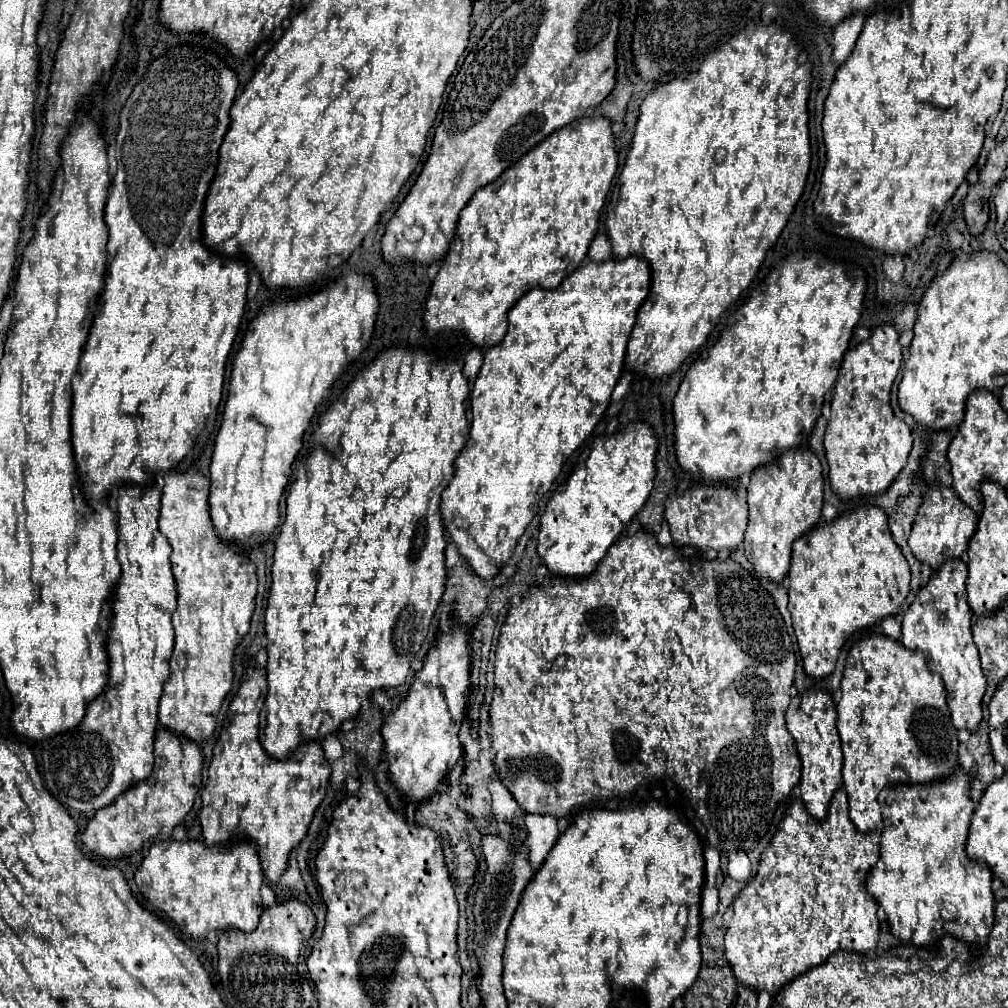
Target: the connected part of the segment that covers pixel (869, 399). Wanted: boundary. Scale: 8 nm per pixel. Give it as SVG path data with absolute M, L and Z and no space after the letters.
M891 323L879 325L871 337L849 347L831 401L831 417L825 433L825 453L833 491L841 499L887 491L905 467L911 451L911 429L891 409L891 387L901 367L899 333Z

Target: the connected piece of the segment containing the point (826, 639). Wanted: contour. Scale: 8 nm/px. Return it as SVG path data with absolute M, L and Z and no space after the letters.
M857 507L857 509L851 509L849 513L845 515L839 515L835 517L833 521L825 523L825 521L819 521L811 531L807 531L803 537L799 537L795 543L793 543L793 557L791 557L791 569L789 569L789 613L793 617L793 629L795 629L795 635L797 635L797 643L799 643L799 651L801 651L801 657L803 657L803 667L805 667L805 673L809 677L825 677L829 675L833 669L835 669L835 663L837 663L837 657L839 657L839 651L841 647L845 645L847 637L851 637L855 631L863 629L863 627L871 627L875 623L881 623L885 617L889 615L895 615L897 609L901 607L901 603L905 601L907 593L909 593L909 579L911 579L911 573L909 573L909 563L907 559L903 557L899 545L893 541L893 535L889 531L889 521L887 521L887 513L879 507Z

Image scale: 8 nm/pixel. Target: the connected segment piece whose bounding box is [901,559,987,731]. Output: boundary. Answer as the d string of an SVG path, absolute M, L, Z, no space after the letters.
M947 561L933 571L931 579L917 591L915 601L903 615L903 637L901 643L907 649L915 649L925 653L939 675L945 681L947 689L947 705L951 711L951 721L957 729L975 731L983 717L981 699L985 695L987 683L979 665L979 653L975 649L971 637L971 607L967 605L967 563Z

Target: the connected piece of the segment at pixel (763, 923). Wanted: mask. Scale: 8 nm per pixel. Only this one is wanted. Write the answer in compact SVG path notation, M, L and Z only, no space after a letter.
M843 787L833 795L825 821L815 821L815 817L807 813L803 801L799 797L791 797L777 833L761 853L755 877L739 891L733 903L735 913L725 933L725 953L739 983L757 991L765 989L775 995L787 981L791 981L793 971L807 971L821 965L839 949L863 955L867 949L877 947L879 905L867 893L865 881L871 865L879 859L879 839L879 829L869 833L855 829L849 819L847 793Z

